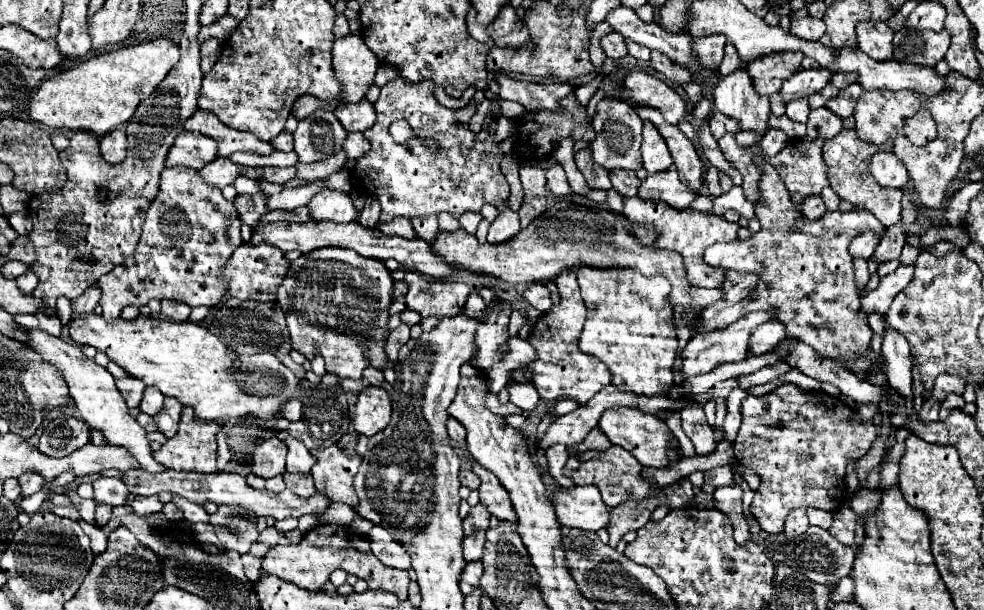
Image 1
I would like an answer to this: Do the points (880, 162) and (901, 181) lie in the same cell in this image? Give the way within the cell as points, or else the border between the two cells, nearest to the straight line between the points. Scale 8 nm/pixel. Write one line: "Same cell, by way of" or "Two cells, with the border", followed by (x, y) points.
Same cell, by way of (882, 173), (898, 173)

